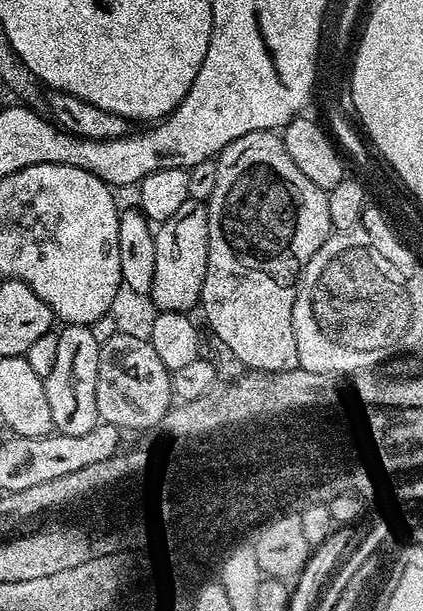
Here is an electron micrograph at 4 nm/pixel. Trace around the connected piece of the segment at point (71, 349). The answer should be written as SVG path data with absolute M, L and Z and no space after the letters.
M68 324L58 333L57 362L53 362L53 370L45 378L45 394L49 398L49 410L53 413L54 431L61 435L83 435L89 433L100 423L97 414L97 370L99 369L100 337L91 333L92 329L85 324Z

